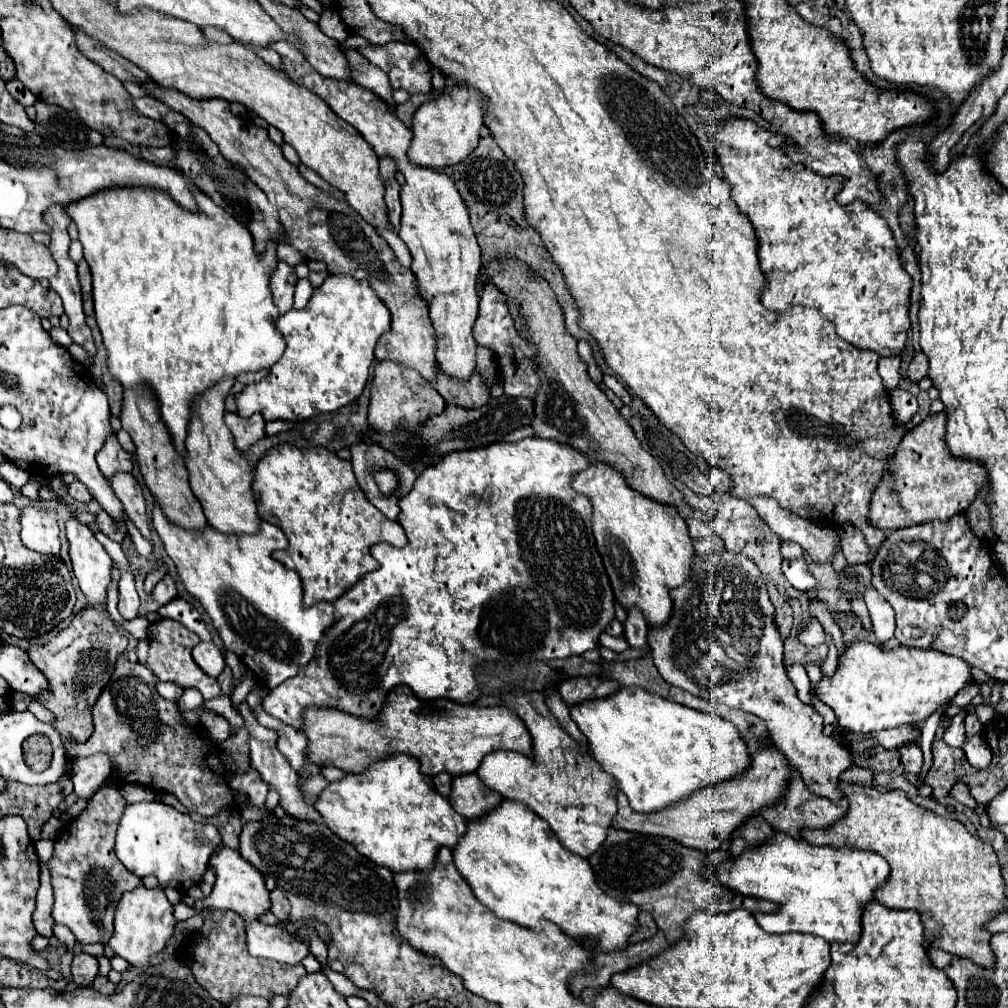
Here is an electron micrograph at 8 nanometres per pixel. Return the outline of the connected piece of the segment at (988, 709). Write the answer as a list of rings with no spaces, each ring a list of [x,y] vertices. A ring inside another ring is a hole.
[[[980,705],[978,707],[973,707],[967,711],[966,714],[970,712],[975,713],[983,725],[986,725],[995,717],[995,712],[992,706]]]

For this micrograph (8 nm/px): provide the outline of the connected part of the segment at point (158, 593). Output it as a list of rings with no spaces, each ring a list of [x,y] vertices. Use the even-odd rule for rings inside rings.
[[[164,576],[164,578],[156,584],[156,588],[152,590],[152,600],[156,600],[158,604],[166,604],[166,602],[170,602],[174,596],[176,596],[176,584],[174,584],[174,580],[172,580],[170,576]]]

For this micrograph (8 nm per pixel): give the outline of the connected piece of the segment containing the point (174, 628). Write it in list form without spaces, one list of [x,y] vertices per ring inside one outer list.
[[[168,618],[152,622],[148,628],[148,640],[150,640],[150,652],[148,652],[146,664],[158,676],[158,680],[174,682],[180,688],[196,688],[196,690],[200,690],[204,700],[212,700],[212,698],[218,698],[224,694],[216,678],[212,678],[212,676],[200,672],[200,668],[196,668],[196,662],[192,660],[190,652],[192,652],[194,644],[200,642],[200,638],[194,632],[190,632],[188,628],[184,628],[180,622],[168,620]]]

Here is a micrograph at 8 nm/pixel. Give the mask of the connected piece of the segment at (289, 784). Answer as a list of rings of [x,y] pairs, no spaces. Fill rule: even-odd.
[[[244,702],[244,704],[238,704],[236,706],[238,714],[244,718],[246,722],[246,728],[248,728],[248,748],[250,748],[250,764],[254,770],[260,772],[262,780],[276,788],[280,792],[280,806],[284,806],[284,810],[296,818],[304,818],[304,820],[318,820],[320,814],[314,810],[314,808],[308,808],[302,800],[300,800],[300,788],[298,788],[298,774],[290,768],[290,764],[284,760],[284,756],[280,756],[280,752],[276,750],[276,730],[272,728],[266,728],[262,726],[258,720],[256,720],[256,714],[254,710]]]

